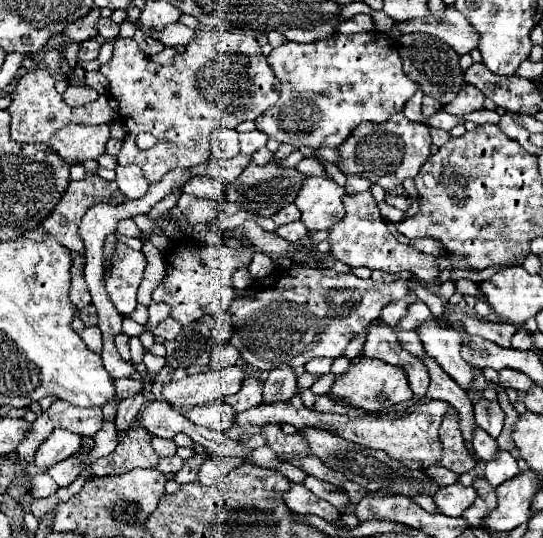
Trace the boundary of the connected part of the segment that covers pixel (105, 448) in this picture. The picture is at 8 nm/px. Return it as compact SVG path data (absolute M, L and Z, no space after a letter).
M115 420L104 422L102 429L95 434L96 446L89 456L89 466L100 457L109 455L115 450L118 440L115 431Z

